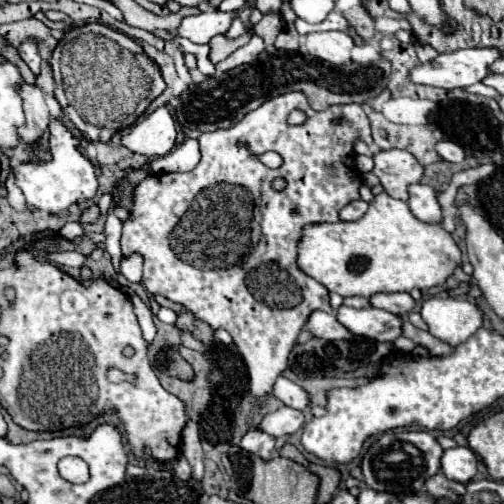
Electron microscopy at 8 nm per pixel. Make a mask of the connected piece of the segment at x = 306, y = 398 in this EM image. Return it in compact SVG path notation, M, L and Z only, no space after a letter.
M278 377L274 383L274 397L280 399L284 405L294 407L294 409L306 409L310 403L310 395L308 391L304 391L298 383L286 379L286 377Z

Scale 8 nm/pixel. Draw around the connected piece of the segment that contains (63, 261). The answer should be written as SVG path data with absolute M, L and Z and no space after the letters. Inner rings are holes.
M56 251L47 253L46 259L52 263L60 264L68 267L83 267L84 255L75 251Z

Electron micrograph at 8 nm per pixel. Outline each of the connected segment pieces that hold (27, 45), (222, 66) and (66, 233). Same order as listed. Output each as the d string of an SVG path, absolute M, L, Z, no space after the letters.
M24 41L24 43L18 47L18 53L20 53L20 57L26 61L26 65L28 65L34 73L38 73L40 55L38 55L36 43L34 43L34 41Z
M254 35L244 47L236 49L230 57L226 57L224 61L220 61L220 63L216 65L216 69L218 69L218 71L228 71L228 69L234 69L234 67L238 67L238 65L256 61L256 57L258 57L262 51L264 51L264 41L262 41L258 35Z
M68 222L59 230L58 235L60 238L72 241L78 236L84 237L85 232L78 222Z

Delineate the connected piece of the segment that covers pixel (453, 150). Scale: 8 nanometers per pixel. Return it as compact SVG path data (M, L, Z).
M444 139L444 141L436 143L436 151L446 161L452 161L452 163L462 163L464 161L464 149L454 141Z

